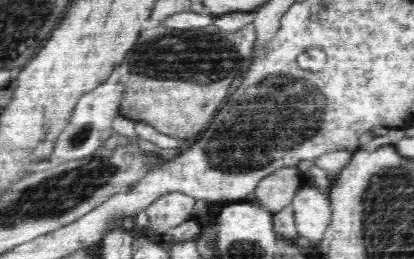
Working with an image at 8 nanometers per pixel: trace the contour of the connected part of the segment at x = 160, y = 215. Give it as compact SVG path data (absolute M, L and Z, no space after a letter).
M173 191L157 198L146 208L150 222L145 229L150 235L162 235L174 226L192 218L192 208L196 199L188 194Z

